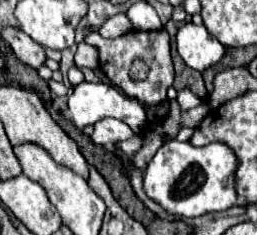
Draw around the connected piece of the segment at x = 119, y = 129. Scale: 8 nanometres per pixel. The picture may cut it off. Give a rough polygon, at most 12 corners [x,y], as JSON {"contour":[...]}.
{"contour":[[105,118],[95,124],[95,144],[127,140],[133,130],[123,120]]}

